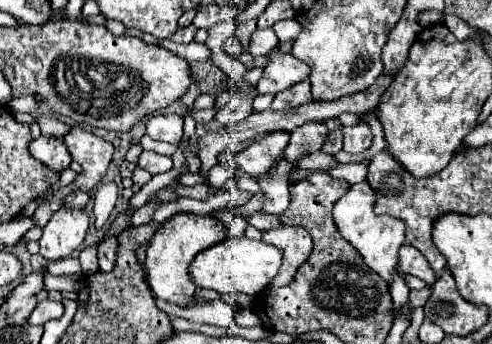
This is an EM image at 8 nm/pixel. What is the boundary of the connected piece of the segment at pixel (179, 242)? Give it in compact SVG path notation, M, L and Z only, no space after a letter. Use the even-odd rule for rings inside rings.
M177 213L167 219L151 237L147 247L147 271L149 271L149 287L155 297L171 301L175 305L187 307L195 299L197 287L189 277L189 263L203 249L223 241L227 237L225 225L215 215L195 215L195 213Z

